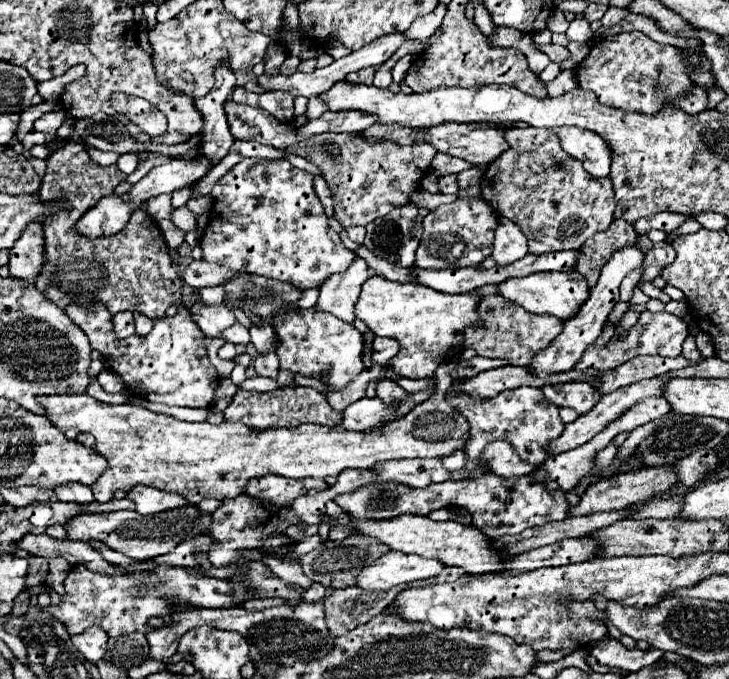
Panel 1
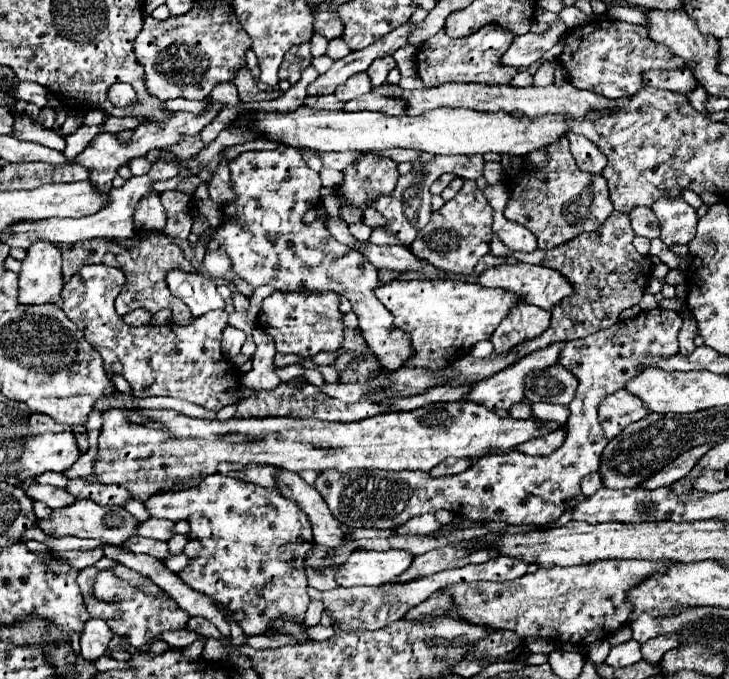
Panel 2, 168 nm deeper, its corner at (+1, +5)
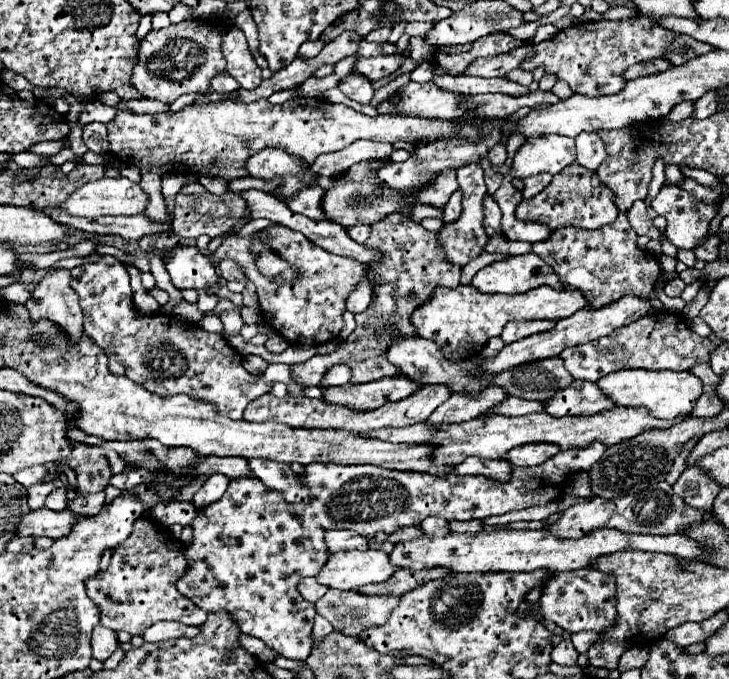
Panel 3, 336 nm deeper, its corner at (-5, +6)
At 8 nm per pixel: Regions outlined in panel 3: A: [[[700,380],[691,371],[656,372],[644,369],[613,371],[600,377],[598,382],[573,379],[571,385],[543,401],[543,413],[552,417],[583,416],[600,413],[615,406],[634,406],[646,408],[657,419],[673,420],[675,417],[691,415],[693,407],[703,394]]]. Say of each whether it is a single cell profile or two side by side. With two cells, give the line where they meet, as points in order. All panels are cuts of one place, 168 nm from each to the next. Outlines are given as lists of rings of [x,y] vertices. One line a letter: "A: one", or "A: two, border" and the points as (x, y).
A: two, border (597, 382), (597, 387), (614, 406)

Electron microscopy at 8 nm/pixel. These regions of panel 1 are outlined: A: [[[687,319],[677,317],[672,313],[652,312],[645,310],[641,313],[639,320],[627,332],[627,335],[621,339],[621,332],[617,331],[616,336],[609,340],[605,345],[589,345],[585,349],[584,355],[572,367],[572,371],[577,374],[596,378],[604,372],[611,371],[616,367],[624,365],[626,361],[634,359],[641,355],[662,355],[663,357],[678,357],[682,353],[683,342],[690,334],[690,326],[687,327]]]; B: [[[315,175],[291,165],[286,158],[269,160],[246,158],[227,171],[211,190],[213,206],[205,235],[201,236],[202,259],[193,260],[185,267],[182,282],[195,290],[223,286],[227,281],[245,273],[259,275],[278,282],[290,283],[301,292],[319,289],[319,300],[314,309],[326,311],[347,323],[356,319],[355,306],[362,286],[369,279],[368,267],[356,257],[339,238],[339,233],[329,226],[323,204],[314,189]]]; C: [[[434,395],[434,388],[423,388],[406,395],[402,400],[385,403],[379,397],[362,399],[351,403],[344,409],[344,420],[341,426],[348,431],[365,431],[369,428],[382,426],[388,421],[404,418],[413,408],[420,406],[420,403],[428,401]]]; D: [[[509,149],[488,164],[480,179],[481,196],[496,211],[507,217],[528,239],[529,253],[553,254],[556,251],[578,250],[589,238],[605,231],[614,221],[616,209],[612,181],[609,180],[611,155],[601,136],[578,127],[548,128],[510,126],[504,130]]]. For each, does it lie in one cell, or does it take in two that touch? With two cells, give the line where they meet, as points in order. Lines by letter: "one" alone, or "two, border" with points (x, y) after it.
A: one
B: two, border (356, 257), (346, 271), (333, 274), (319, 289)
C: one
D: two, border (554, 130), (560, 146), (572, 158), (575, 158), (592, 177), (607, 176)

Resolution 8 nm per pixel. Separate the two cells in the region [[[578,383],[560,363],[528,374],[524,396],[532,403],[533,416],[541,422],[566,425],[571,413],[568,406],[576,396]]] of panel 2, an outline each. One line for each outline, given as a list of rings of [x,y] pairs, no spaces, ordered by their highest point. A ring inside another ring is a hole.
[[[559,363],[528,374],[524,396],[530,403],[569,406],[576,396],[578,383],[576,376]]]
[[[547,402],[532,403],[532,414],[541,422],[557,422],[560,425],[566,425],[570,413],[568,406]]]

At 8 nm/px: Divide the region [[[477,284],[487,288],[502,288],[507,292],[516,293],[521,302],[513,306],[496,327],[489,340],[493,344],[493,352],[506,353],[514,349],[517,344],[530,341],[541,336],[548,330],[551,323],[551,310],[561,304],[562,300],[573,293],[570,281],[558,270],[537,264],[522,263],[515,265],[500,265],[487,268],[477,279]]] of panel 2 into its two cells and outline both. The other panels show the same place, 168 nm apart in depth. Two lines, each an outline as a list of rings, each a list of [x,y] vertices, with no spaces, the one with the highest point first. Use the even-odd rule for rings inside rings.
[[[522,263],[515,265],[500,265],[487,268],[477,279],[477,284],[487,288],[502,288],[507,292],[516,293],[521,301],[532,304],[543,310],[551,311],[553,307],[561,304],[562,300],[573,293],[570,281],[558,270],[537,264]]]
[[[519,302],[492,333],[489,342],[493,344],[493,352],[506,353],[521,342],[541,336],[548,330],[550,323],[551,311]]]

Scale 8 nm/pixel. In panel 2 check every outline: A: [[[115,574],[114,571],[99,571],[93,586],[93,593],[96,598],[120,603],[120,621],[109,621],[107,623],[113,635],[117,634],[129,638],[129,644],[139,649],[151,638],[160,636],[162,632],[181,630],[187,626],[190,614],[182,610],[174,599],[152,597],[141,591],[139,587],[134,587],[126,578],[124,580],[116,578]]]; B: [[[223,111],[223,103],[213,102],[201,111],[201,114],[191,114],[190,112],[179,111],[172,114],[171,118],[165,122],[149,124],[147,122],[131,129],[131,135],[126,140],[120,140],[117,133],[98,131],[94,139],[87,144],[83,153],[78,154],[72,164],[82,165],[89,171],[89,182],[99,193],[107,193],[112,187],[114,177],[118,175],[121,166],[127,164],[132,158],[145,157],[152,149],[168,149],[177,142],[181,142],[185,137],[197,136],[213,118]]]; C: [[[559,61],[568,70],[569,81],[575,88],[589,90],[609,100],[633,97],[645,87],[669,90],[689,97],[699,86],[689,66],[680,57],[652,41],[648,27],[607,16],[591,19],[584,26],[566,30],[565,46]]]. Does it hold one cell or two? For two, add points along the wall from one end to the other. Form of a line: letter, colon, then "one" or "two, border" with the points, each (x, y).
A: one
B: one
C: two, border (686, 66), (680, 69), (650, 69), (642, 77), (642, 82), (645, 86)

